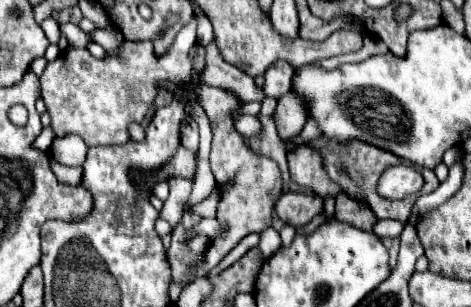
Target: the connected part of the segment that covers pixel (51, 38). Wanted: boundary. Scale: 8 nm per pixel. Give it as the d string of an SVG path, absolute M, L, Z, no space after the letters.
M48 18L46 22L42 22L42 28L46 30L46 38L50 44L58 44L58 38L60 38L60 26L58 22L54 22L52 18Z

